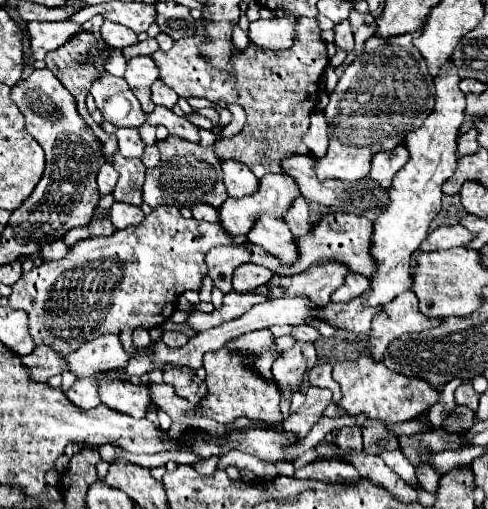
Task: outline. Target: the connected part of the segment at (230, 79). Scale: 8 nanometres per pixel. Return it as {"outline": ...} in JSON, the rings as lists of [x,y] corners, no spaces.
{"outline":[[[202,18],[196,20],[196,34],[190,38],[176,40],[170,52],[154,52],[152,58],[160,66],[160,80],[176,90],[178,96],[200,96],[210,102],[240,104],[246,112],[246,124],[242,132],[232,138],[218,142],[216,154],[220,160],[238,160],[244,162],[256,178],[262,178],[268,172],[280,172],[282,160],[262,158],[260,144],[266,148],[278,144],[282,158],[292,154],[310,154],[310,150],[300,142],[300,136],[308,130],[310,112],[318,104],[322,74],[328,66],[328,48],[320,36],[316,18],[300,18],[298,32],[292,48],[274,52],[268,48],[258,48],[250,44],[246,50],[236,50],[232,46],[232,72],[222,72],[214,68],[206,56],[202,56]]]}

